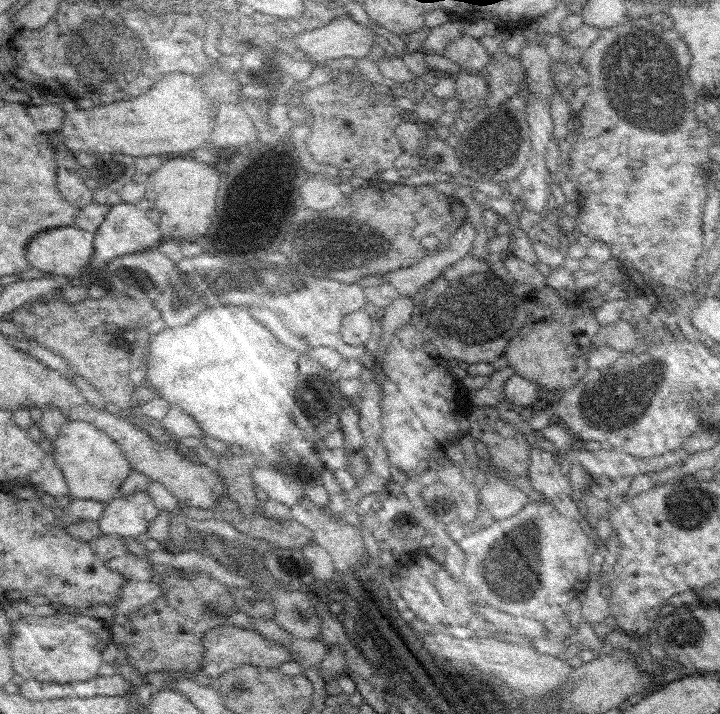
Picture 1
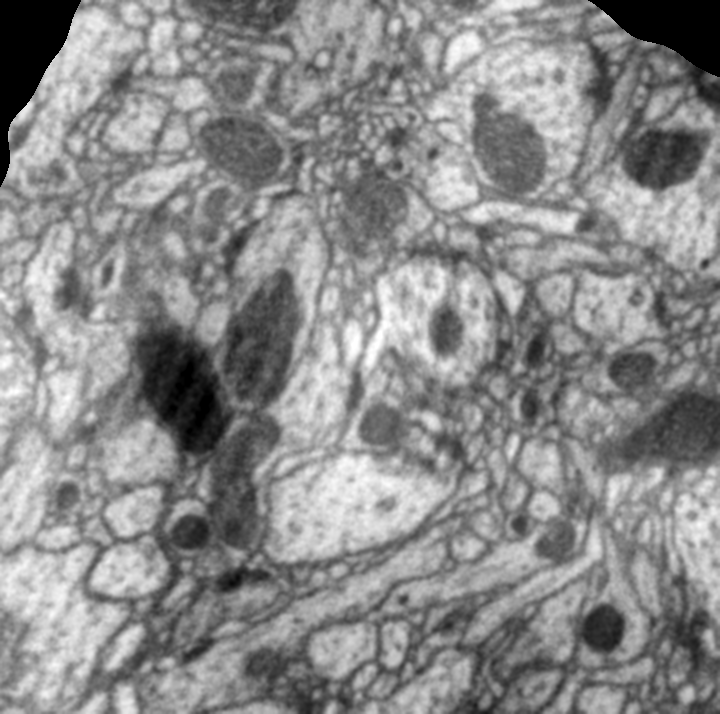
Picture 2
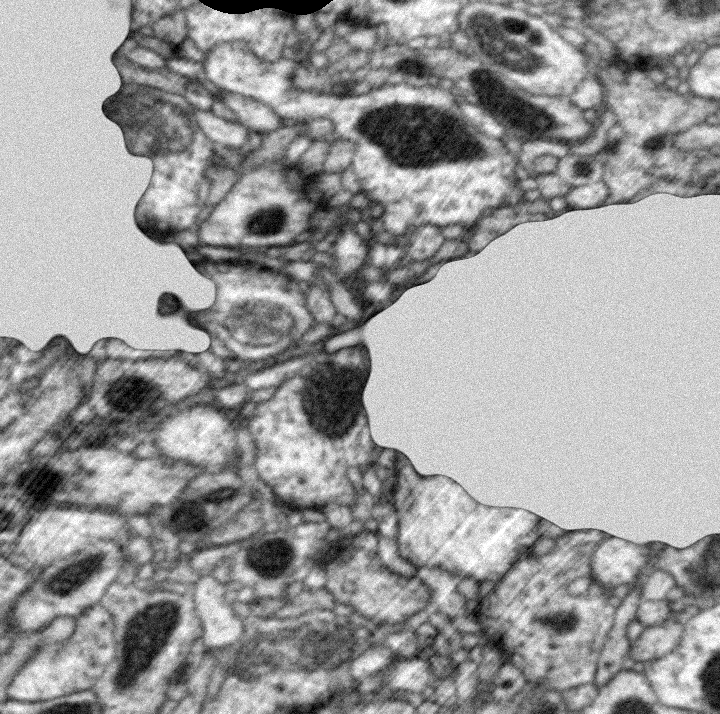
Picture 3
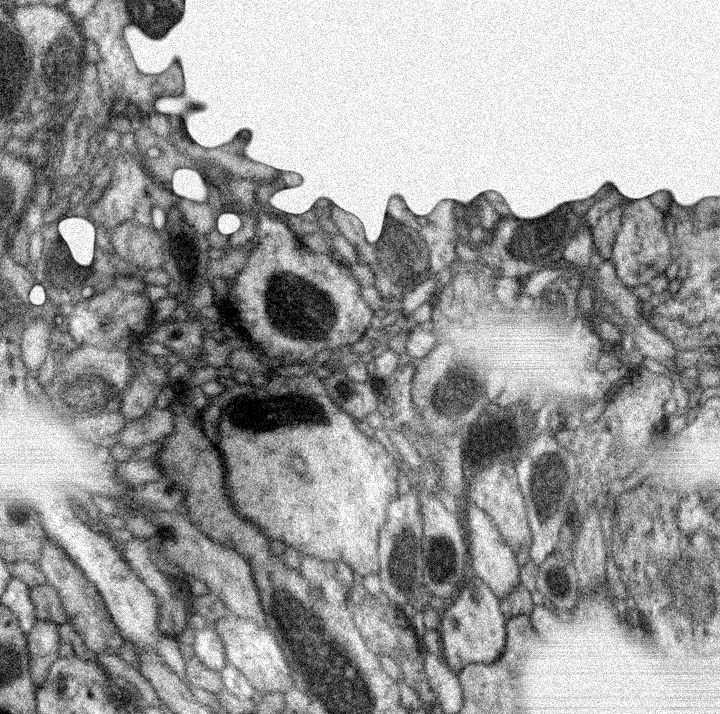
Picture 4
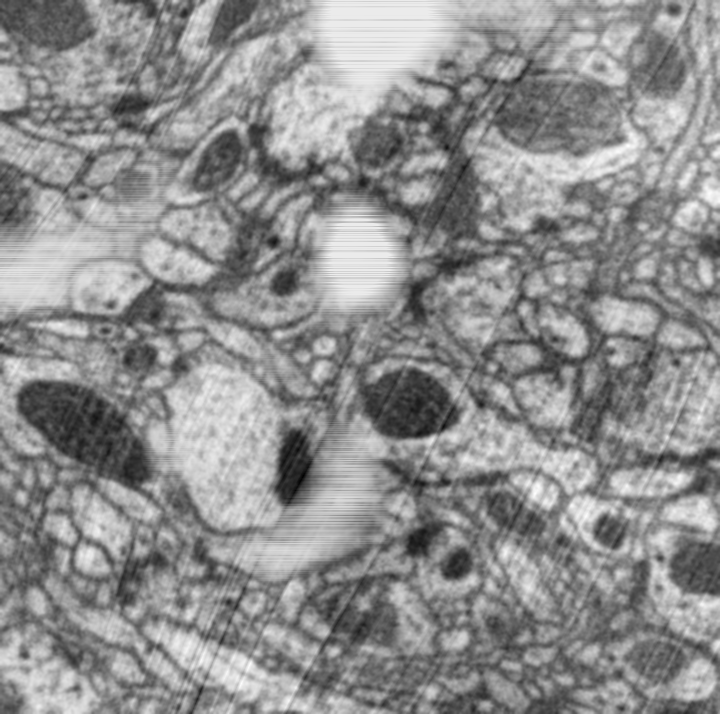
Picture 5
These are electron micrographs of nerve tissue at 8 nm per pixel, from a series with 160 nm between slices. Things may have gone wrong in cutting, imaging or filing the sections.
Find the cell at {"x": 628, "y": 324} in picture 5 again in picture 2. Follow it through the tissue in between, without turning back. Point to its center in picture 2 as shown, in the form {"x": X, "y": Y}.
{"x": 460, "y": 48}

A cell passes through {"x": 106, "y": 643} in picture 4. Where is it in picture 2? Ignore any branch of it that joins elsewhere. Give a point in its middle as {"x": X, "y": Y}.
{"x": 549, "y": 639}

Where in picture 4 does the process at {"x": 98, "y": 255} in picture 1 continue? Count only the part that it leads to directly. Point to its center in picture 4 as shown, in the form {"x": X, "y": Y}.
{"x": 490, "y": 558}

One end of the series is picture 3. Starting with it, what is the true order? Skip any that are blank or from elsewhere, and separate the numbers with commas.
3, 5, 4, 2, 1

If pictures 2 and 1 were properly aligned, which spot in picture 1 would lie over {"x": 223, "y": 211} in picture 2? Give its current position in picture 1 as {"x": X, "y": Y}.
{"x": 410, "y": 166}

